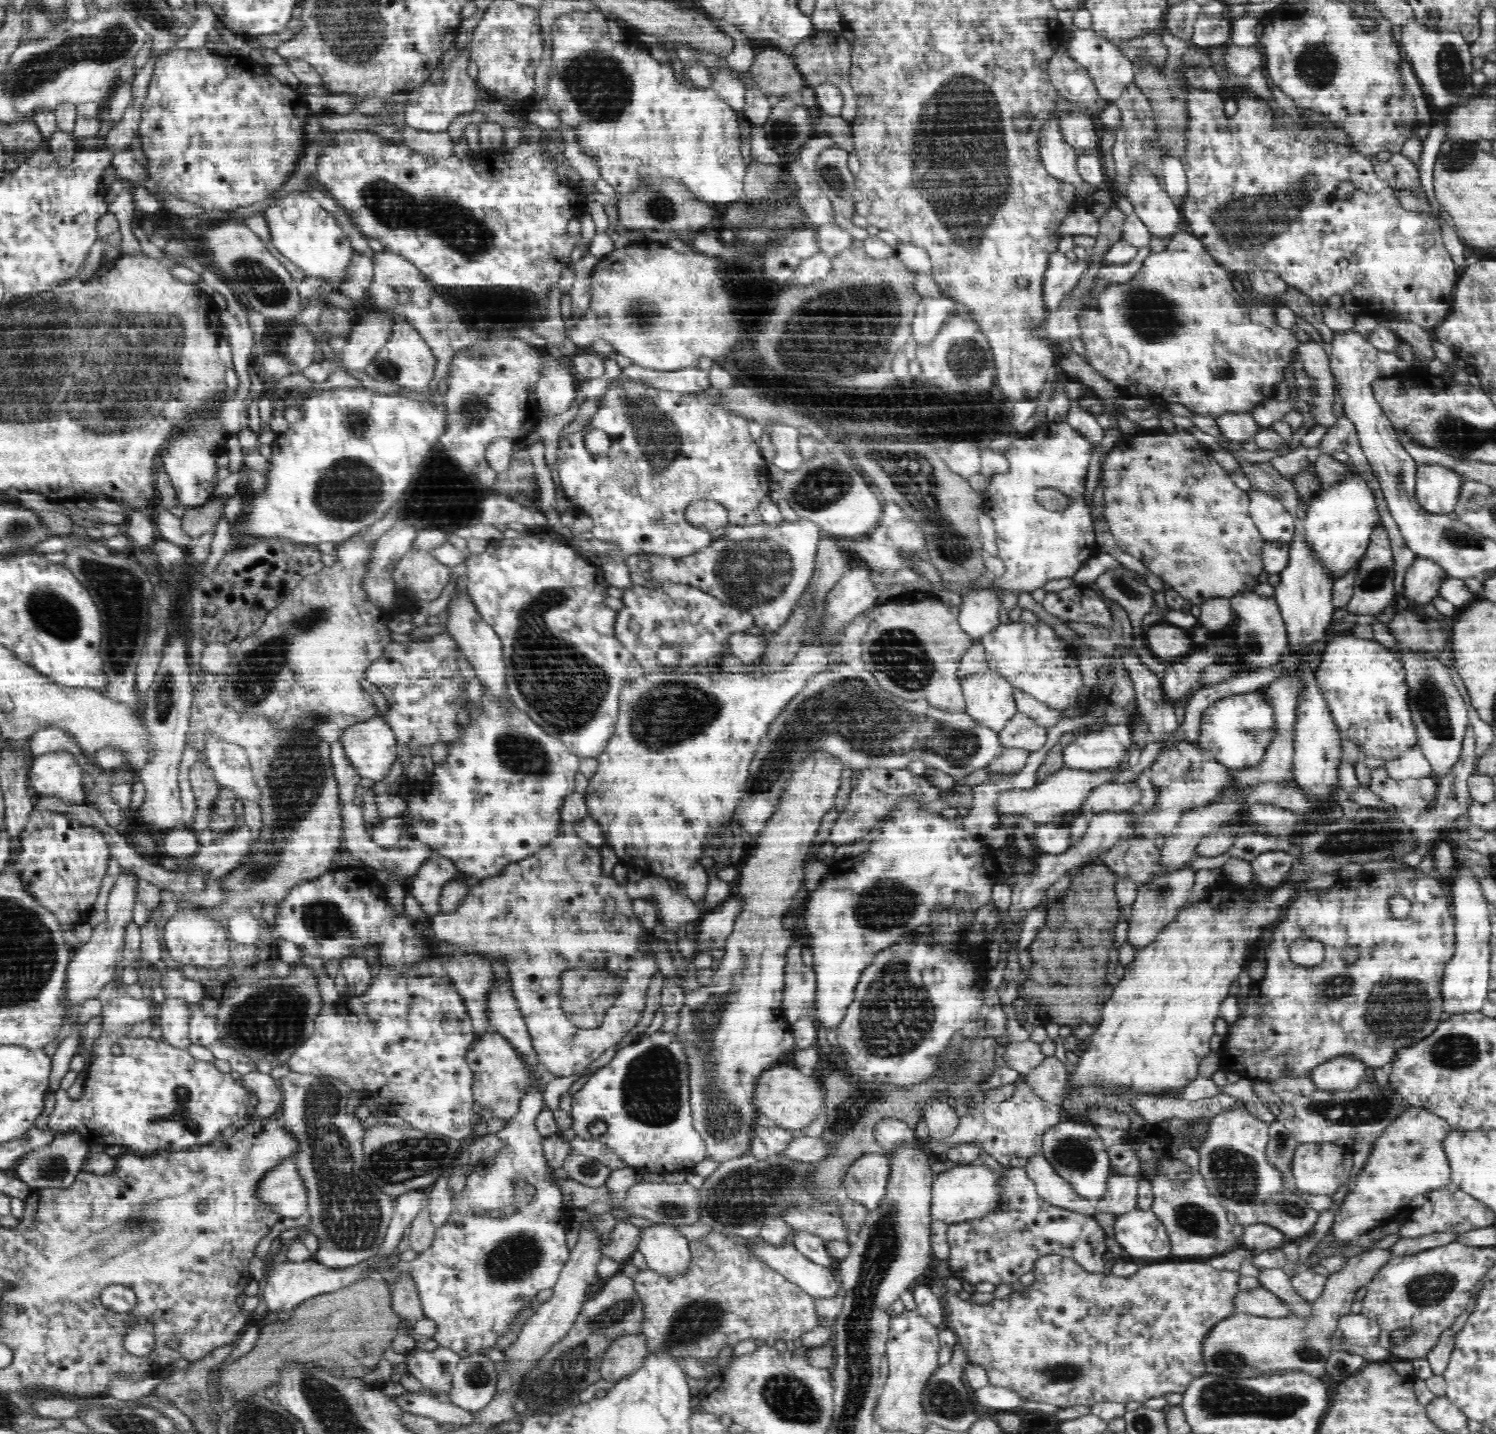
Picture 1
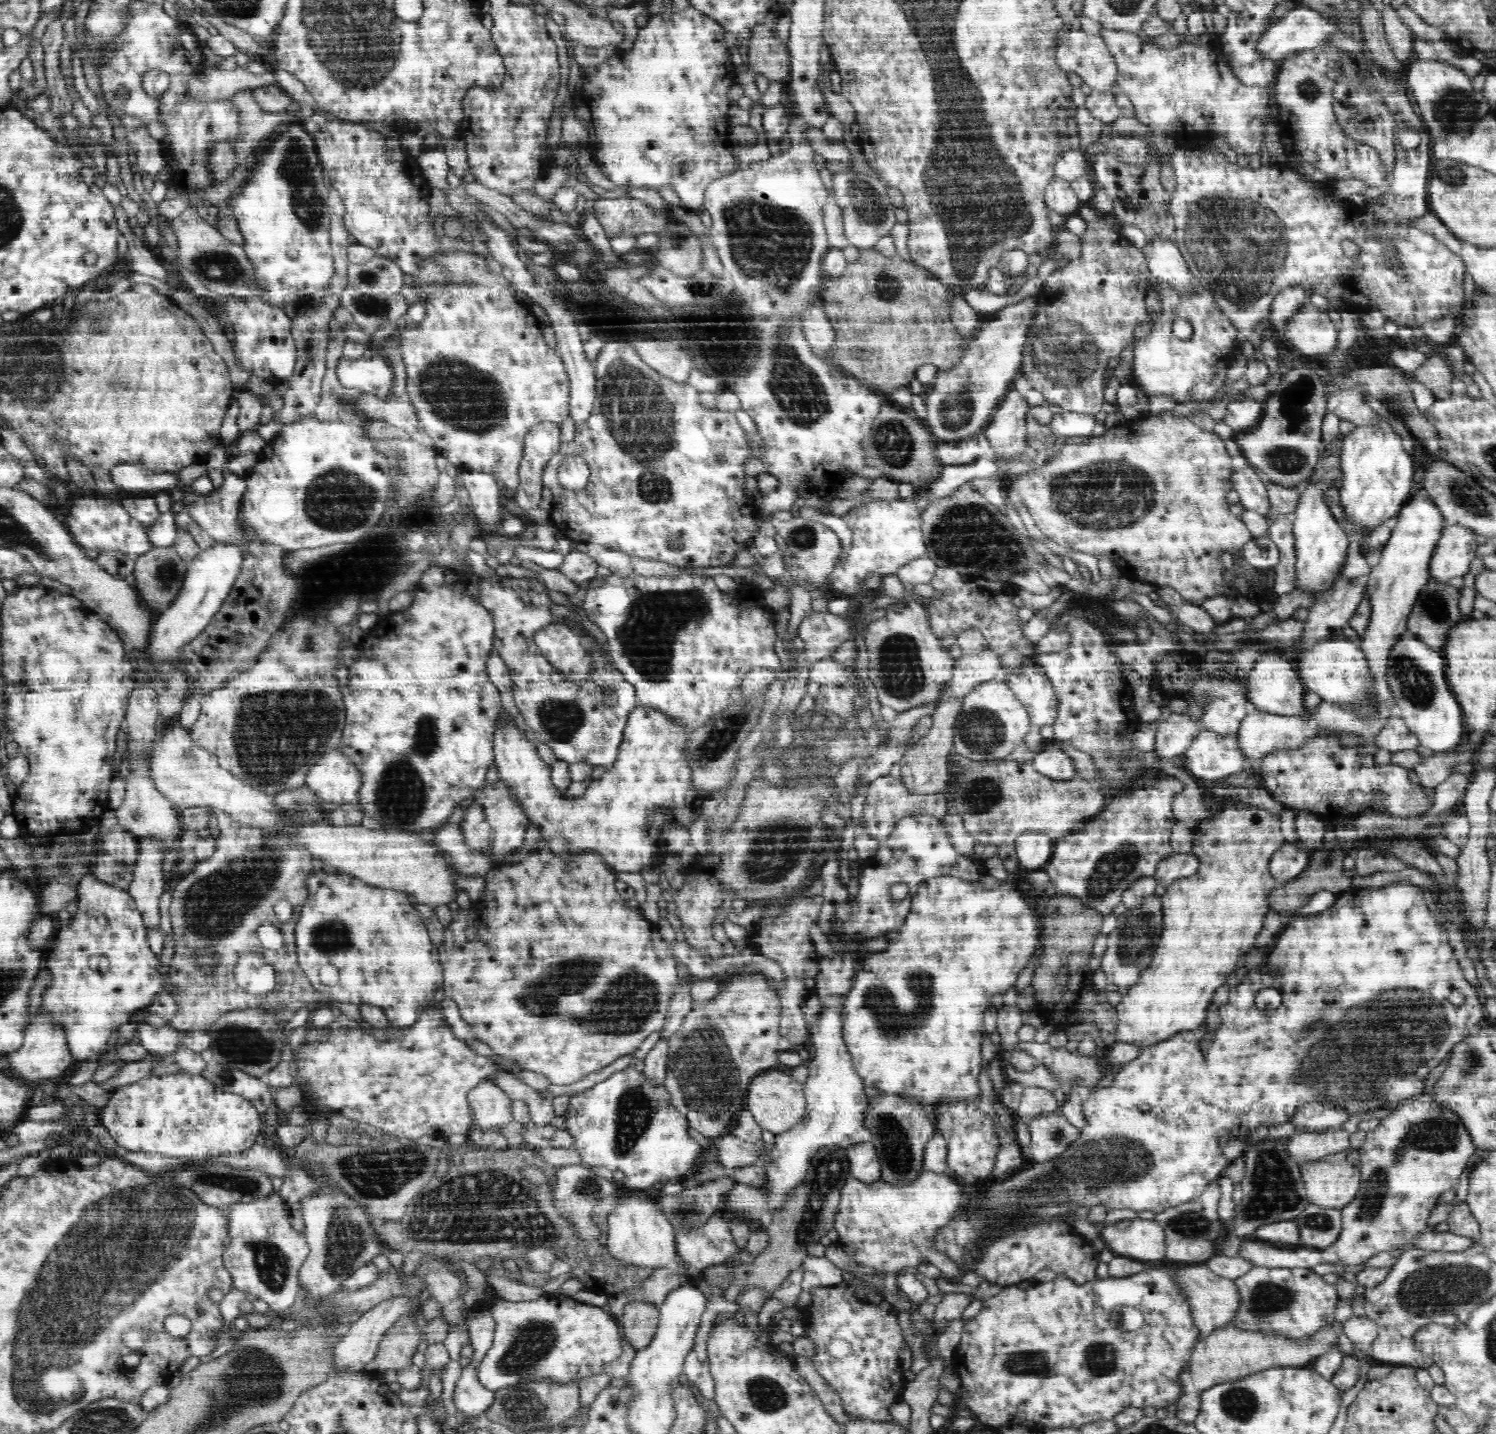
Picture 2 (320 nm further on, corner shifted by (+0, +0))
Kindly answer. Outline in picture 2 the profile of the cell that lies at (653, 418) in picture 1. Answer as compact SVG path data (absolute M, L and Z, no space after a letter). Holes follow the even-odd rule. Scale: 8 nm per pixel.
M606 342L601 349L597 359L593 364L596 377L594 408L588 420L576 423L576 434L572 441L561 443L558 452L550 458L548 466L544 468L542 474L543 487L548 487L553 493L553 507L550 510L549 519L563 537L570 539L574 543L596 543L603 547L626 552L631 556L658 560L676 567L725 567L728 562L734 560L736 554L744 552L752 546L752 540L758 535L758 527L761 526L760 511L755 502L750 498L742 496L742 486L744 486L744 460L752 456L752 450L746 440L744 440L744 428L740 428L737 421L737 413L722 412L716 408L705 408L700 401L699 392L690 383L678 383L660 376L658 371L648 368L646 362L642 362L642 357L638 352L634 352L634 346L626 342ZM570 455L578 455L583 458L590 469L590 476L586 489L580 491L567 490L563 488L557 478L557 468L562 461ZM675 537L680 537L680 550L673 550L668 542Z

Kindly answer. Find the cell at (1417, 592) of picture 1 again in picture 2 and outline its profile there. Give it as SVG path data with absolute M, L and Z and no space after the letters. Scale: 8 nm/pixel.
M1446 525L1429 565L1430 578L1440 583L1458 582L1468 574L1479 546L1476 535L1470 528Z

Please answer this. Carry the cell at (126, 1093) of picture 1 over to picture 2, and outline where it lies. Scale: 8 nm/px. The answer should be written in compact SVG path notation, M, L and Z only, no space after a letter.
M197 1073L149 1075L111 1093L98 1121L126 1150L200 1160L248 1150L262 1139L260 1112L239 1094L217 1088Z

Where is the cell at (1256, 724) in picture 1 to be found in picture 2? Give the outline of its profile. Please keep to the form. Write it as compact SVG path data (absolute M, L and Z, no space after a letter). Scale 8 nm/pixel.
M1202 728L1183 755L1183 768L1201 784L1211 784L1245 768L1245 755L1237 733L1222 736Z

